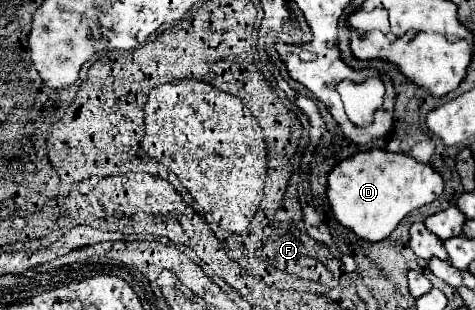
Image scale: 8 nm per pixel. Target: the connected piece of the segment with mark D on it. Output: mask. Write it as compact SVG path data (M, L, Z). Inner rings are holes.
M386 149L360 151L328 173L328 201L332 215L358 237L366 241L386 239L396 225L414 209L432 203L444 191L444 179L438 169L420 163L406 153Z

